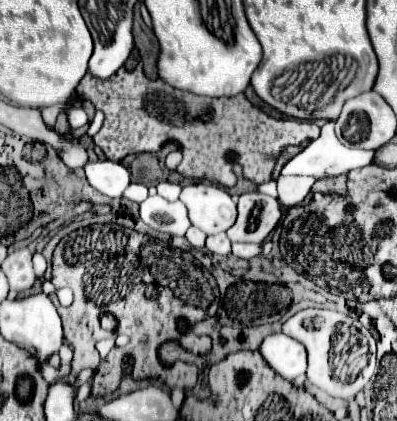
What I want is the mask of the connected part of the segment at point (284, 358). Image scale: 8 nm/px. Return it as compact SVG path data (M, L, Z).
M283 332L269 334L261 342L259 352L265 358L265 362L269 362L269 366L289 382L303 376L307 370L305 346L301 342L289 338Z

